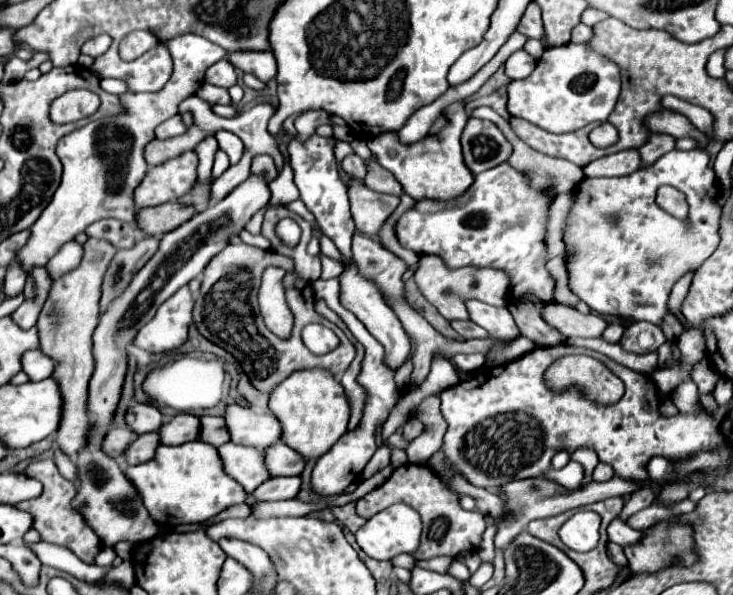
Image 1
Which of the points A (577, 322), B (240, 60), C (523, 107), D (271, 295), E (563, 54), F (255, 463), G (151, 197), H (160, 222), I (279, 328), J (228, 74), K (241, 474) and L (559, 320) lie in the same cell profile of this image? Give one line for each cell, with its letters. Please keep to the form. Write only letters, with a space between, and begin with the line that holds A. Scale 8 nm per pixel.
A L
B
C E
D I
F K
G
H
J

